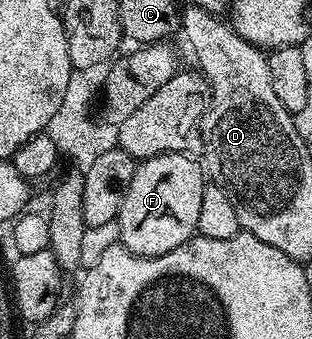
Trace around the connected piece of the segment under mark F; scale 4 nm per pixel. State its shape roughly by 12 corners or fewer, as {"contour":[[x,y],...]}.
{"contour":[[189,153],[135,168],[116,222],[137,257],[197,234],[208,181]]}

